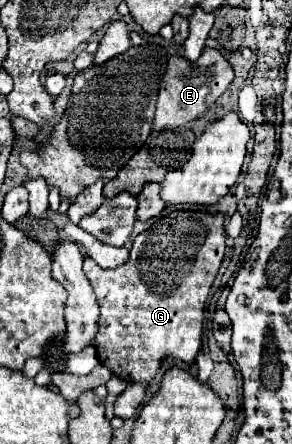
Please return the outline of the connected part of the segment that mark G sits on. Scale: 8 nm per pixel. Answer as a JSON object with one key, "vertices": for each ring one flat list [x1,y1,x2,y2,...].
{"vertices":[[172,212,152,224,150,230,138,234,130,248,130,258,122,266,102,270,90,258,84,260,84,274,90,280,98,304,100,322,96,334,98,360,126,382,140,382,148,386,162,366,162,360,172,356,192,364,202,348,204,304,212,282,218,274,226,252,224,244,224,216,204,212]]}

